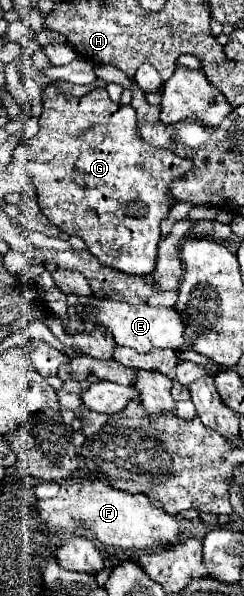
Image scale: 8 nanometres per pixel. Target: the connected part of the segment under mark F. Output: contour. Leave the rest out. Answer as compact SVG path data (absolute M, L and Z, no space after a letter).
M61 480L59 494L51 500L39 500L35 506L49 526L55 526L57 530L73 530L75 526L83 526L91 534L95 534L95 538L101 540L105 546L157 550L171 548L181 538L177 516L165 512L159 504L153 504L145 494L121 492L113 486L103 484L101 480Z

